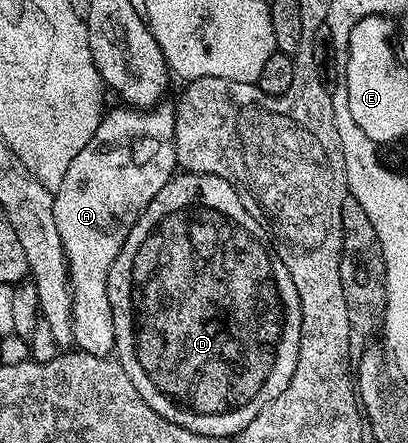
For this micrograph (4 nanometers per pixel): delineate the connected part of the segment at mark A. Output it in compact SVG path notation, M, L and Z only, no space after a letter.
M174 105L122 109L104 113L93 140L77 152L65 180L53 191L53 220L61 232L67 275L71 277L73 342L82 353L102 358L115 354L113 308L109 304L111 265L139 215L177 170Z

